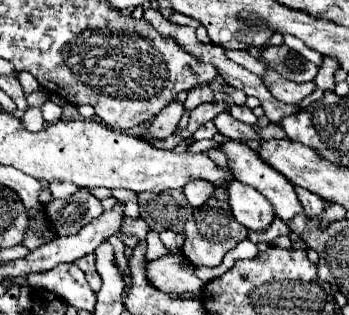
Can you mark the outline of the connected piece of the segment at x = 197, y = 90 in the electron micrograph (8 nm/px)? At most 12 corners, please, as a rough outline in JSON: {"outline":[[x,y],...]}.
{"outline":[[201,84],[187,92],[185,108],[213,100],[213,90]]}

